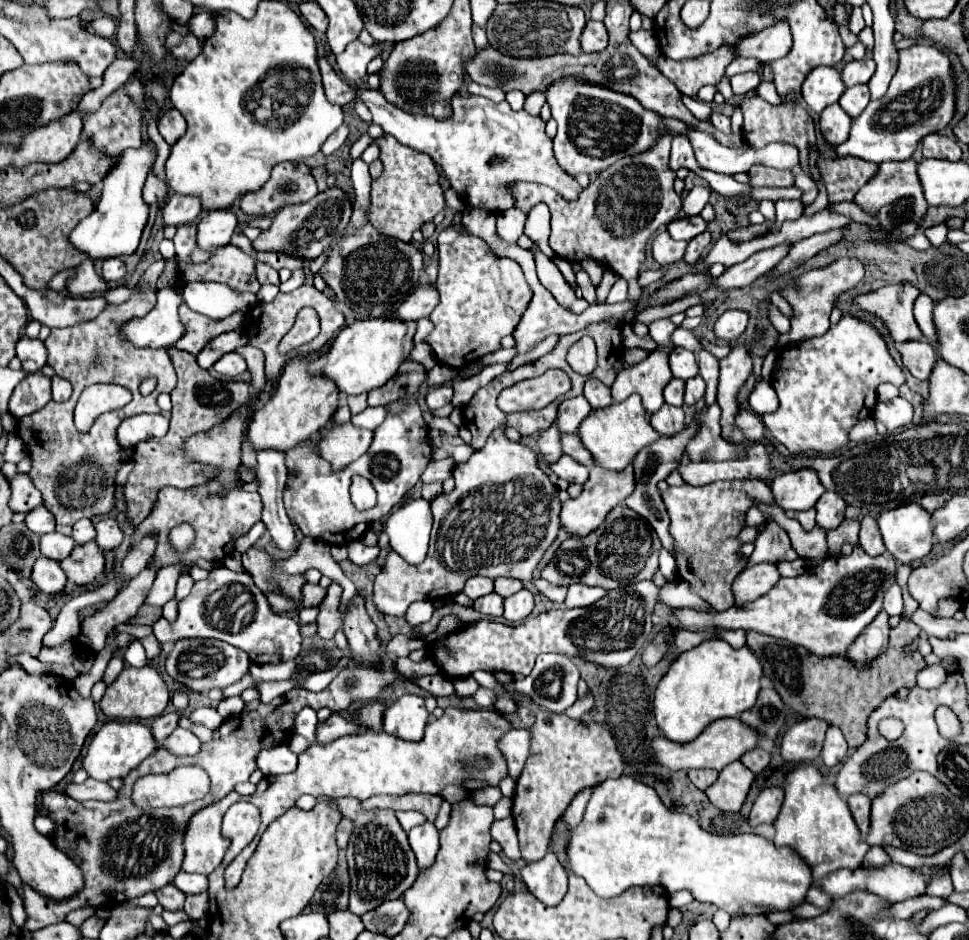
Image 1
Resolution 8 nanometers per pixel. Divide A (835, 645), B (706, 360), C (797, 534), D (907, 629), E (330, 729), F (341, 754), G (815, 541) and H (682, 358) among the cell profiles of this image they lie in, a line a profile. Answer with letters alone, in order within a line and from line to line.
A
B
C G
D
E
F
H

